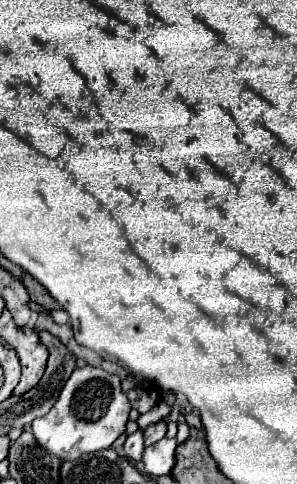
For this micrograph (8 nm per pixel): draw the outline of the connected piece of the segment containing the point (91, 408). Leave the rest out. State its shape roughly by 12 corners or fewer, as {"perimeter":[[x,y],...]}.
{"perimeter":[[76,368],[52,410],[32,422],[60,460],[124,434],[120,378]]}

